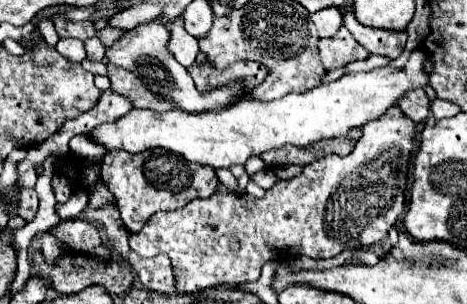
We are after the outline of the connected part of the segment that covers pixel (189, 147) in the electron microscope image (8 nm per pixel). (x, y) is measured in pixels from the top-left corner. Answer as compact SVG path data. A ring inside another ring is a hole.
M416 48L408 64L400 70L390 66L376 68L372 72L346 74L336 82L310 88L306 92L288 94L272 102L258 102L252 98L230 104L228 108L214 112L192 114L180 108L168 112L156 112L148 108L130 110L118 122L102 124L90 132L90 136L104 144L108 150L122 148L126 152L142 152L150 148L166 148L184 156L190 162L208 164L212 168L230 168L234 164L246 164L250 156L260 156L262 152L282 148L284 144L306 146L320 140L346 136L348 130L364 126L366 122L378 118L398 98L410 88L422 88L428 84L428 74L422 68L424 50Z

